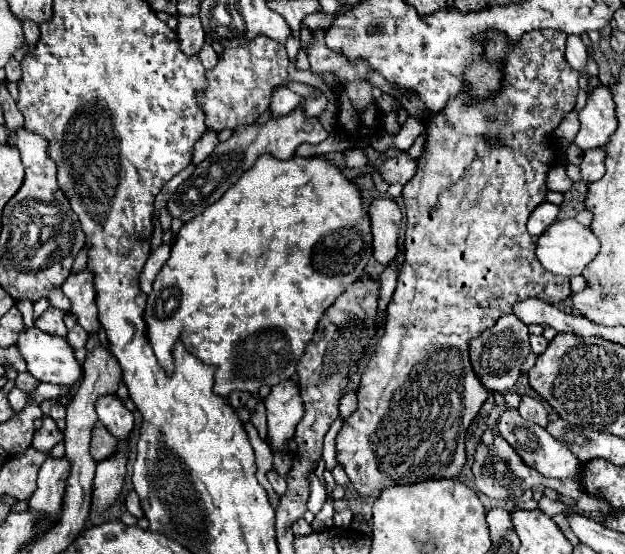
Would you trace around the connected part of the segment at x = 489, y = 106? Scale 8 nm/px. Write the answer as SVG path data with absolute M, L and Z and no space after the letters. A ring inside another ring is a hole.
M543 29L543 31L529 31L525 33L517 43L511 43L505 33L501 31L487 31L485 33L485 61L487 63L499 63L503 65L503 81L501 89L493 99L469 99L467 91L461 91L453 103L447 103L437 115L431 113L431 117L425 121L425 151L417 159L417 175L409 183L403 185L403 201L405 201L405 215L407 215L407 231L405 231L405 259L401 267L401 275L397 281L397 289L393 293L393 299L387 307L387 323L385 323L385 335L381 337L375 355L371 357L367 369L363 371L361 385L359 385L359 405L357 411L343 423L339 435L337 435L337 461L343 465L347 477L351 479L355 491L361 497L371 497L391 485L405 485L405 483L419 483L429 479L447 479L457 477L465 465L465 431L471 425L473 417L479 413L481 405L487 401L487 389L481 385L481 381L475 377L471 363L469 363L469 349L467 341L481 335L485 329L493 327L495 321L501 315L509 315L513 303L537 297L551 305L565 301L571 295L569 279L561 279L549 271L545 271L535 255L535 239L527 233L527 219L533 213L537 205L541 205L549 193L547 189L547 173L557 161L559 149L551 141L555 141L551 135L563 121L563 117L573 111L575 99L577 99L577 71L571 69L571 65L565 61L565 39L567 35L563 31Z

